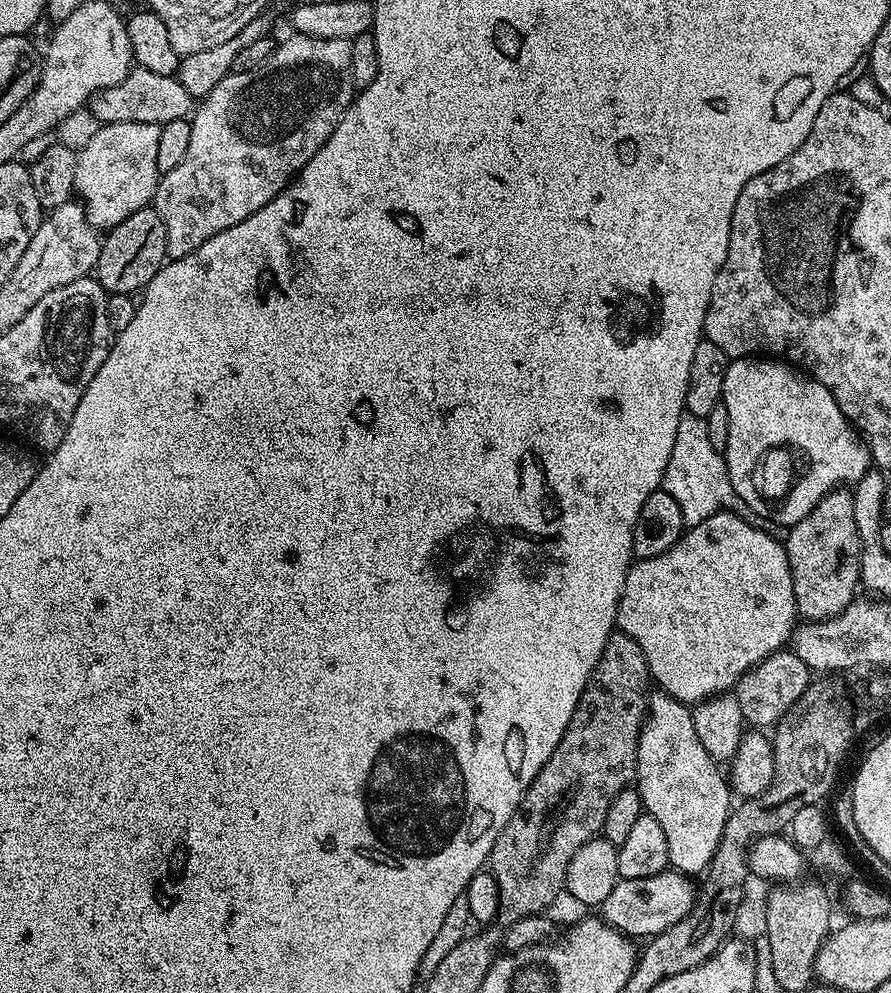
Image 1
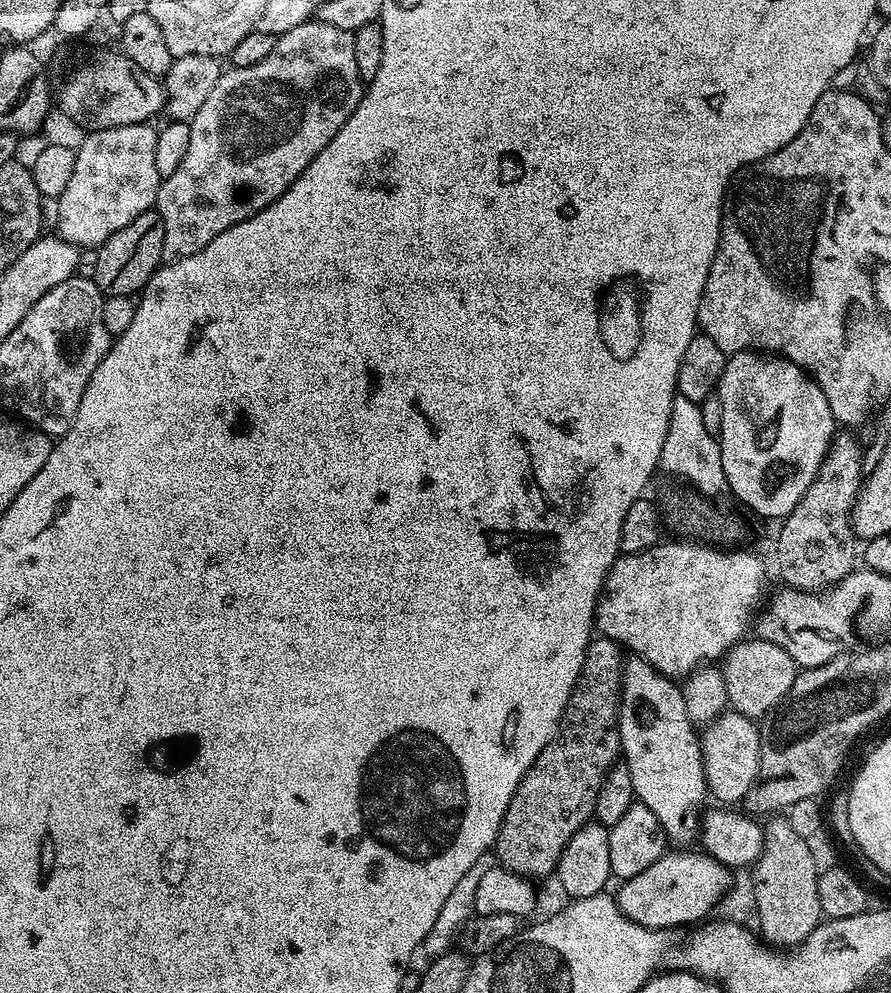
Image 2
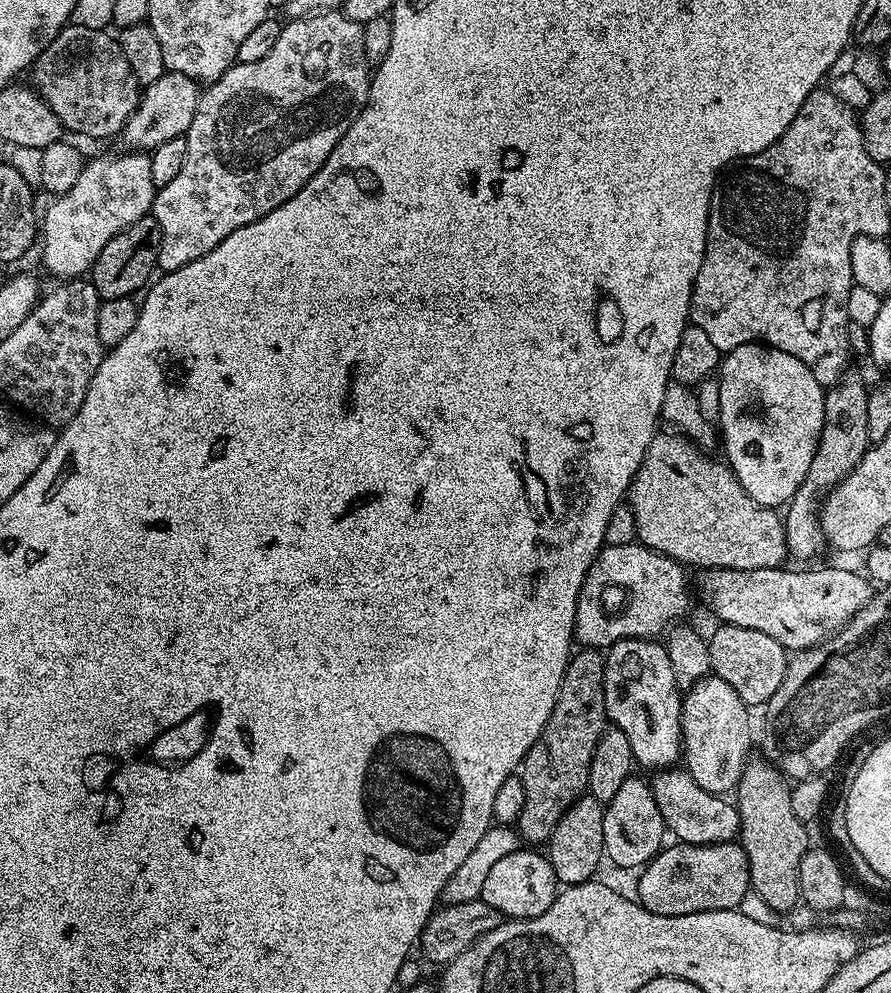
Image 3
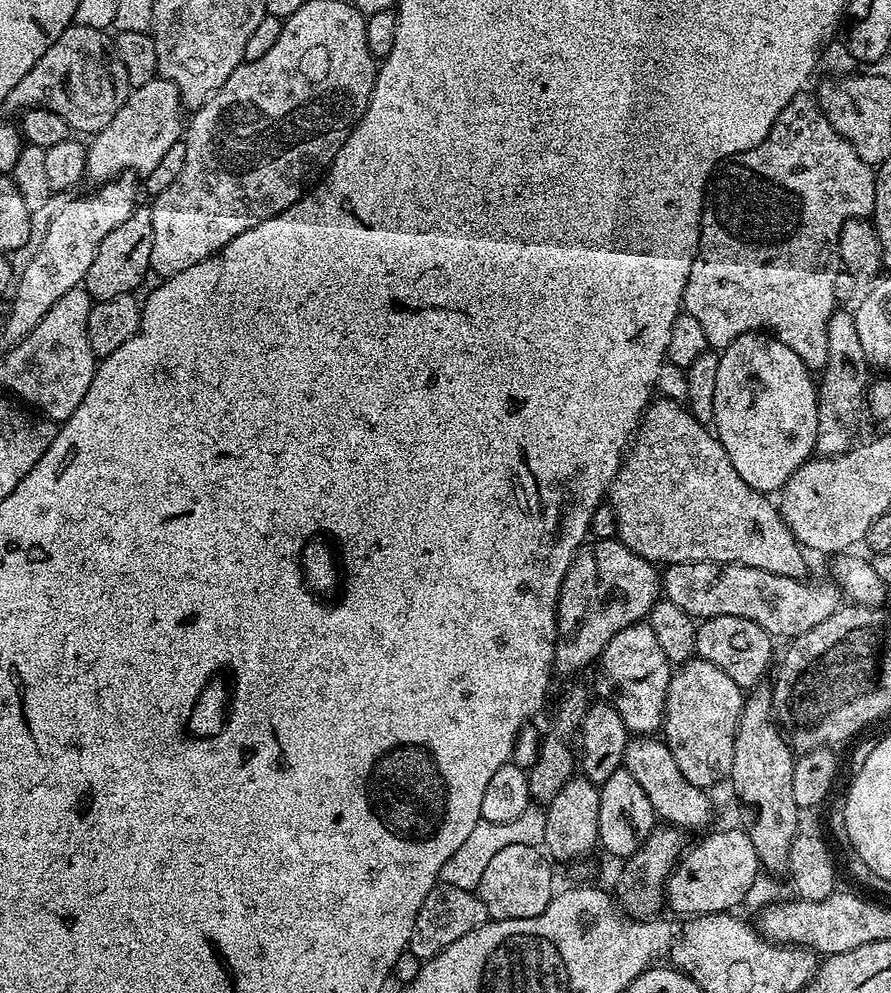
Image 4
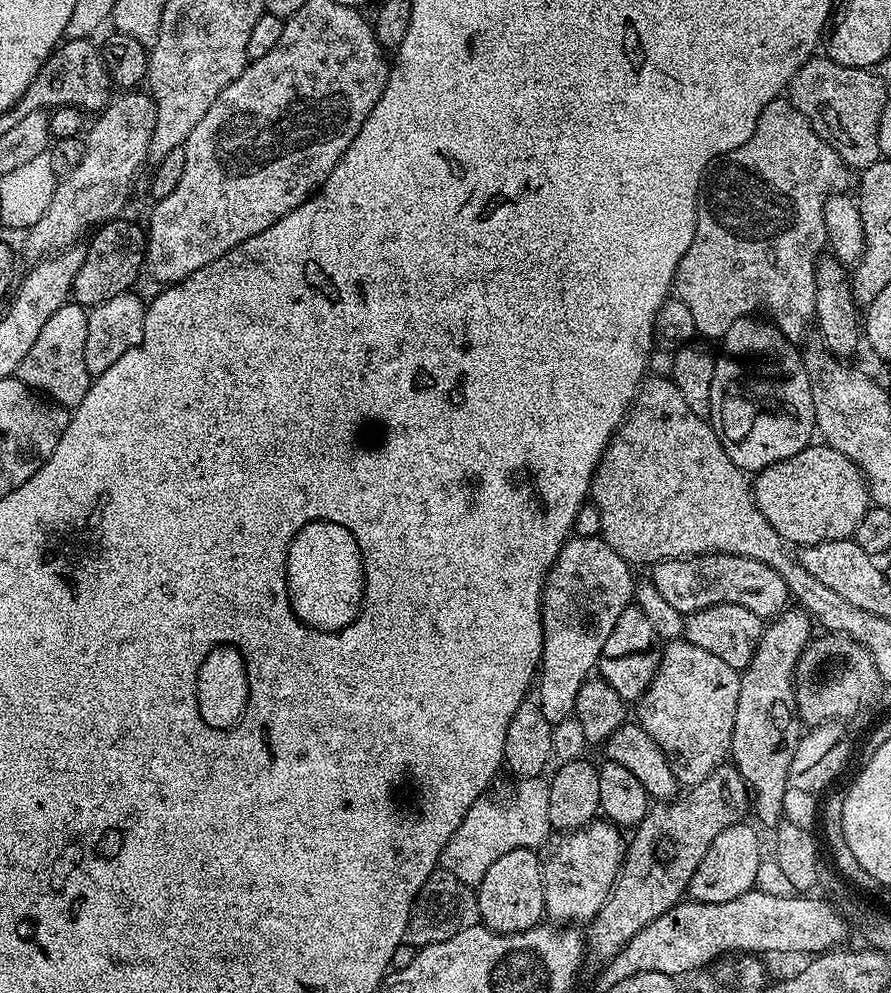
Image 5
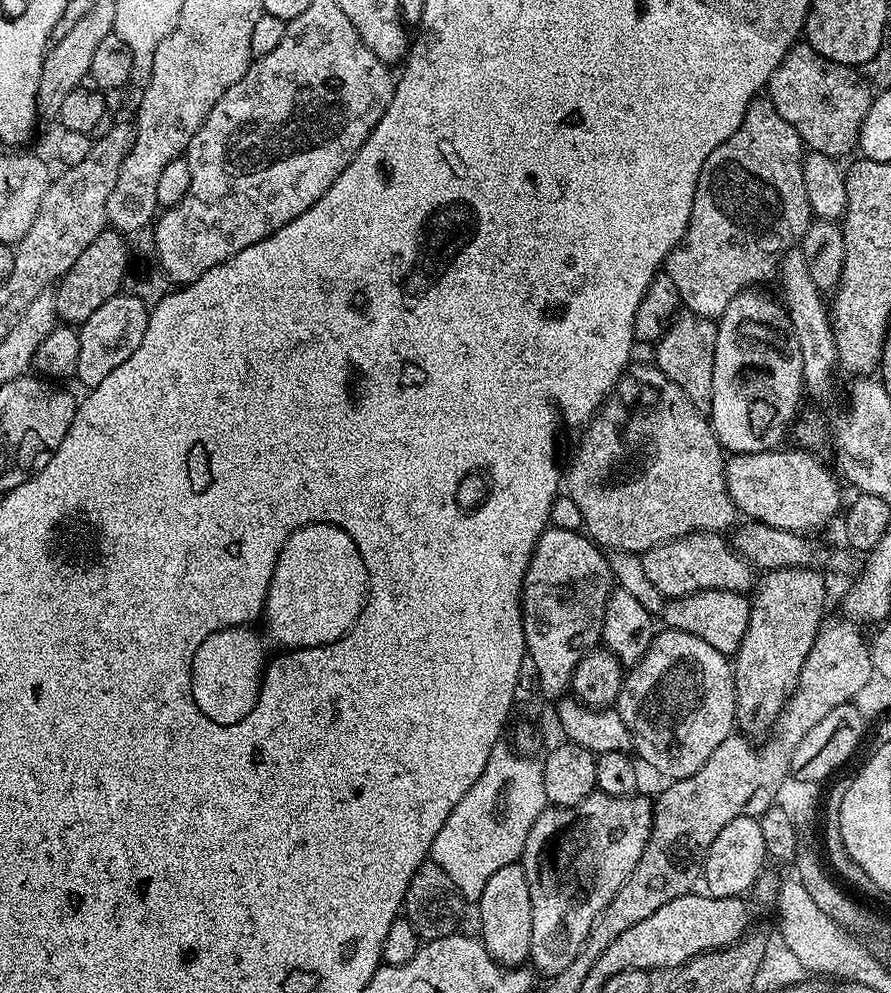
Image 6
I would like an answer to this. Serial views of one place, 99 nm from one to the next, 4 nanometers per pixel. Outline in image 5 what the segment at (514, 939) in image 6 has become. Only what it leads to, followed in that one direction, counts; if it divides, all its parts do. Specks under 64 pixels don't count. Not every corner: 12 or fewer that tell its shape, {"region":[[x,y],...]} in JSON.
{"region":[[510,850],[474,891],[491,932],[545,919],[540,856]]}

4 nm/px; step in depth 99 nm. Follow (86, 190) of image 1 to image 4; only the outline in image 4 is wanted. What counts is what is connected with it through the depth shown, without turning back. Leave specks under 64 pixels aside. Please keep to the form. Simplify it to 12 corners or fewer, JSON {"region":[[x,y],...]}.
{"region":[[121,174],[53,214],[15,281],[15,346],[83,285],[106,238],[136,211]]}

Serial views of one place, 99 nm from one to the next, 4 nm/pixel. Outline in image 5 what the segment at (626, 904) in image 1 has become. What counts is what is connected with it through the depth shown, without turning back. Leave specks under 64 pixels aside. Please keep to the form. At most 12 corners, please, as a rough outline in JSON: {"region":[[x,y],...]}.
{"region":[[741,822],[698,862],[687,895],[730,902],[756,887],[760,836]]}

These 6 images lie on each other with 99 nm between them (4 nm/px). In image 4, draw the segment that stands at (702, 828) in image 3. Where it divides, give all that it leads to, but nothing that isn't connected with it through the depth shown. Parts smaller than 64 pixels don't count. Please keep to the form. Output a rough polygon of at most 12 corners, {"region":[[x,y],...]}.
{"region":[[660,738],[629,739],[624,769],[665,825],[707,829],[712,800]]}

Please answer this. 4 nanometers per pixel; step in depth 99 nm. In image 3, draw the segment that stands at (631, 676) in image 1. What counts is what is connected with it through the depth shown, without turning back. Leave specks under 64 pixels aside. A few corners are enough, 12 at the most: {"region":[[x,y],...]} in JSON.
{"region":[[603,651],[569,659],[519,773],[521,841],[540,846],[587,793],[609,723]]}

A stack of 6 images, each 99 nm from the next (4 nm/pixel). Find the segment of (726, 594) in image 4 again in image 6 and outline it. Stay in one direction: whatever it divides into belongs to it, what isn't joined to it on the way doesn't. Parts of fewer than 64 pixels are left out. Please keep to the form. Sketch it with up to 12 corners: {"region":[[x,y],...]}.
{"region":[[691,532],[640,556],[665,598],[748,594],[754,568],[723,535]]}

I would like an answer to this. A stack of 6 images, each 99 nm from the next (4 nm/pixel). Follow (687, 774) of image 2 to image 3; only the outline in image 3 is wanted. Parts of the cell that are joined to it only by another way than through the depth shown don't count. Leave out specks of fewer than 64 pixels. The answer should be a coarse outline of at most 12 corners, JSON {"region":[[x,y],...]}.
{"region":[[620,640],[604,705],[639,767],[681,759],[680,702],[663,643]]}

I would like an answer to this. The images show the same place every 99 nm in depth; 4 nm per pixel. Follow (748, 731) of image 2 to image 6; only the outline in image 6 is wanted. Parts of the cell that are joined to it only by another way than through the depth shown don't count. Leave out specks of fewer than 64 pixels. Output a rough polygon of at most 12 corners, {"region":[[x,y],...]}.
{"region":[[664,628],[614,710],[635,755],[690,778],[733,735],[733,661]]}

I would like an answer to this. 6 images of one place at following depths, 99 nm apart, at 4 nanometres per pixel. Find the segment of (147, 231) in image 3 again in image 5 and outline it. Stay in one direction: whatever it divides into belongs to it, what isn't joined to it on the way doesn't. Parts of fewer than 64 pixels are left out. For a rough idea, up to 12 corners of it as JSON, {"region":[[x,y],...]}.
{"region":[[117,218],[91,233],[71,299],[91,310],[127,293],[146,232]]}

